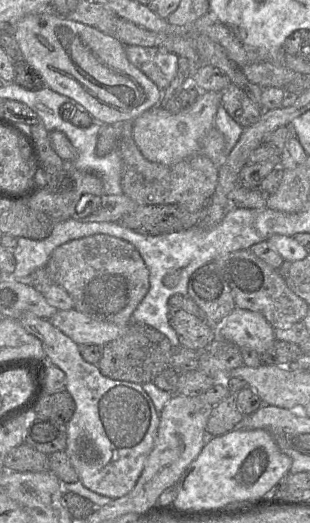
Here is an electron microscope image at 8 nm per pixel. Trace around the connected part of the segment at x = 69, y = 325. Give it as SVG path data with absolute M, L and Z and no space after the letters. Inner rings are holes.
M76 309L57 311L48 320L79 346L104 347L126 334L131 324L118 325L97 321Z

